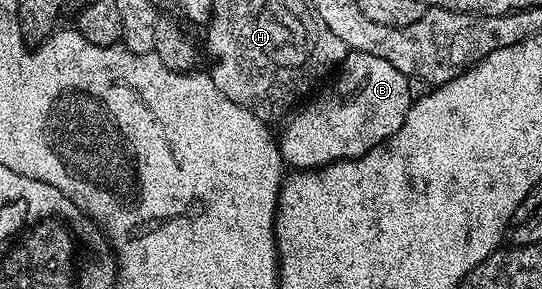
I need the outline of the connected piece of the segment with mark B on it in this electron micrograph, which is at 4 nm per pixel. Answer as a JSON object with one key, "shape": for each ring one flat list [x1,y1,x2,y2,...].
{"shape":[[349,51,336,75,337,83,331,84,322,95,314,94,304,106,294,110,288,116,284,124,286,127,282,129,281,135,279,131,281,158,297,171,316,171,319,167,338,163,341,159,358,159,363,153,387,141,401,128,407,117,411,102,410,76,399,73,399,69,391,65,391,61,383,61,383,57,375,57,375,53]]}

